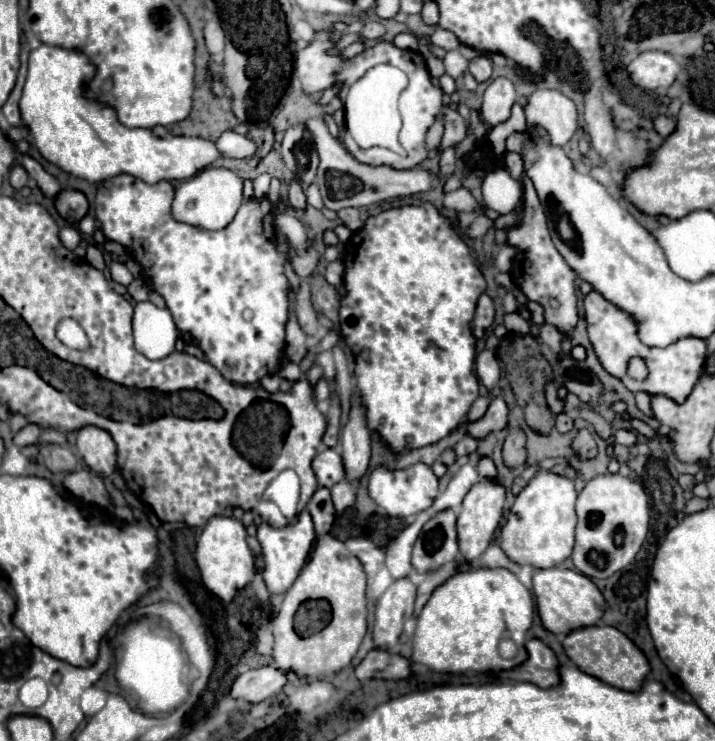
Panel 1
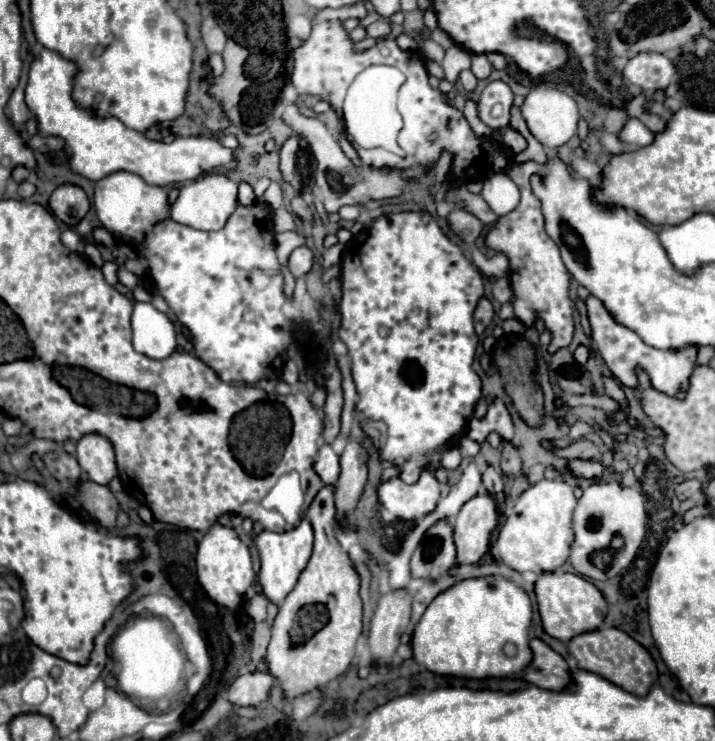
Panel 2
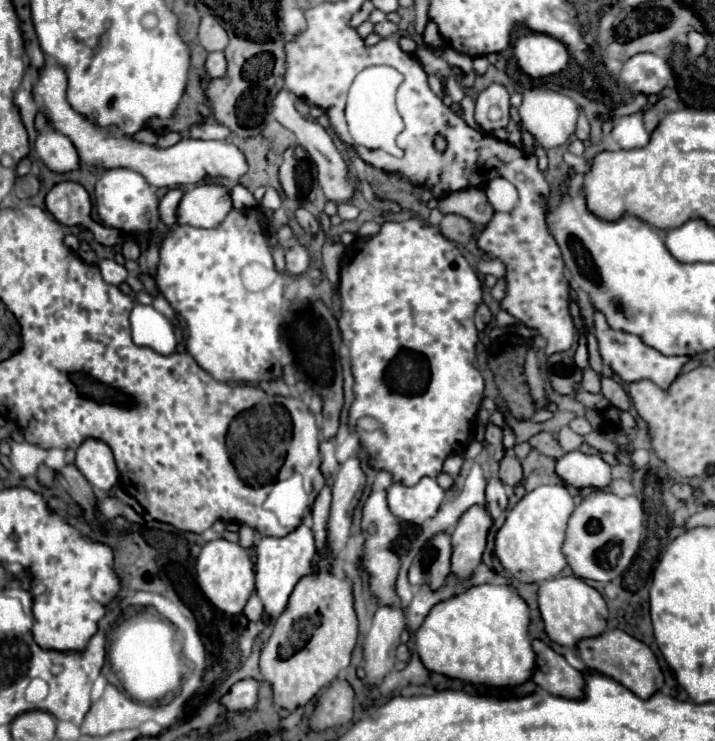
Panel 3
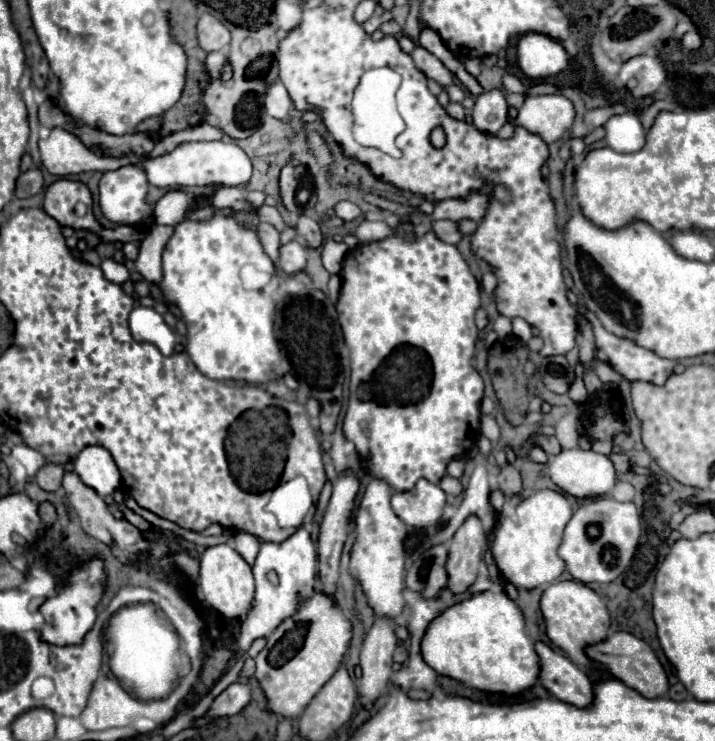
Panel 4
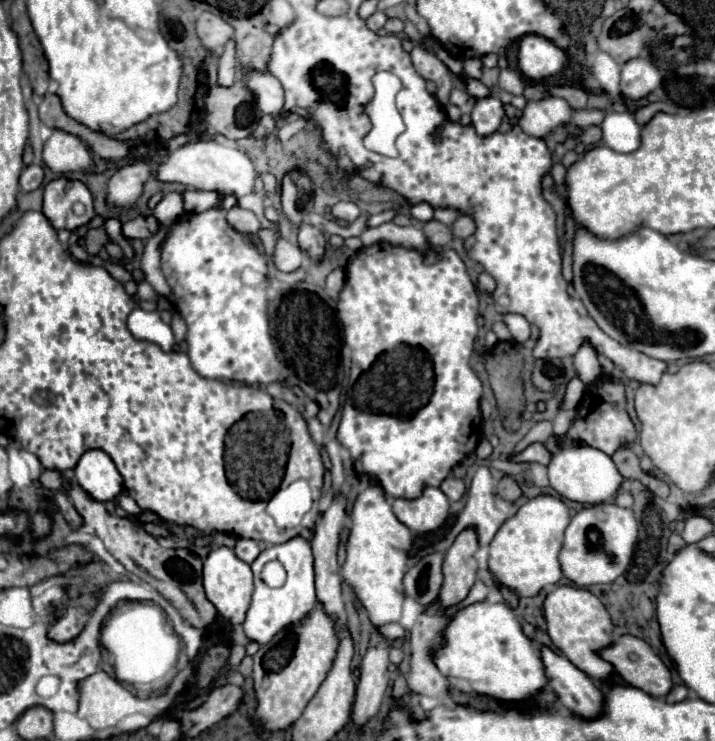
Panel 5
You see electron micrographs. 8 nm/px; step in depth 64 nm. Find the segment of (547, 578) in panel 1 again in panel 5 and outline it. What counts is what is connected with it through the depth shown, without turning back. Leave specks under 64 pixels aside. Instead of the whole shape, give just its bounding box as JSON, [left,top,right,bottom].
[544,586,612,680]

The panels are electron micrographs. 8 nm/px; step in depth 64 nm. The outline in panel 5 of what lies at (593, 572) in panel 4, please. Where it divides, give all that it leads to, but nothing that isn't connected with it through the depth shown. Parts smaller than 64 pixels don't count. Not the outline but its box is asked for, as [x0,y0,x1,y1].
[560,502,638,588]

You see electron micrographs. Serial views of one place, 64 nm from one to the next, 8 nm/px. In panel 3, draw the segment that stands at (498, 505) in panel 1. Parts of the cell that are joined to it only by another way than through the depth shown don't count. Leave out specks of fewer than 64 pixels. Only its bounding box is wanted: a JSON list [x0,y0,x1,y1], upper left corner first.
[452,504,492,578]

